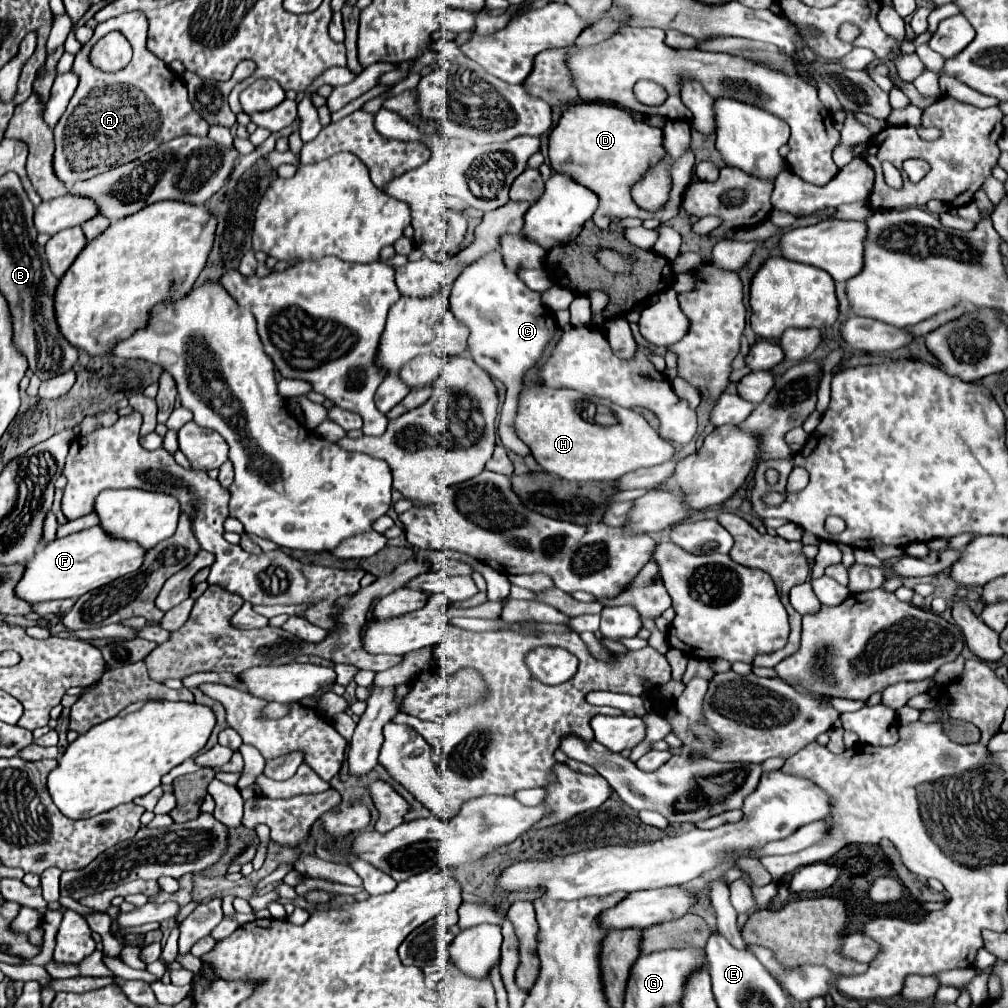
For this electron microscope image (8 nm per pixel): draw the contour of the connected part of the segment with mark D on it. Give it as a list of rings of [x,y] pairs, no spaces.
[[[575,104],[575,106],[569,106],[559,124],[551,130],[549,134],[549,162],[551,162],[551,168],[557,170],[557,172],[565,172],[569,174],[575,182],[581,182],[583,186],[591,188],[597,196],[599,196],[599,208],[597,212],[593,214],[593,220],[595,222],[611,222],[613,218],[657,218],[659,222],[667,222],[669,218],[673,218],[677,212],[679,212],[679,204],[681,204],[681,196],[689,184],[689,178],[693,174],[693,152],[687,150],[681,158],[677,158],[677,162],[673,162],[671,166],[671,192],[669,192],[669,200],[667,204],[657,210],[657,212],[649,212],[649,210],[643,210],[635,204],[633,196],[631,196],[631,188],[635,182],[639,182],[653,166],[657,166],[657,162],[665,160],[665,146],[663,146],[663,130],[661,128],[655,128],[655,126],[649,126],[645,122],[635,122],[631,118],[631,114],[627,110],[621,110],[617,106],[609,106],[609,104]]]

